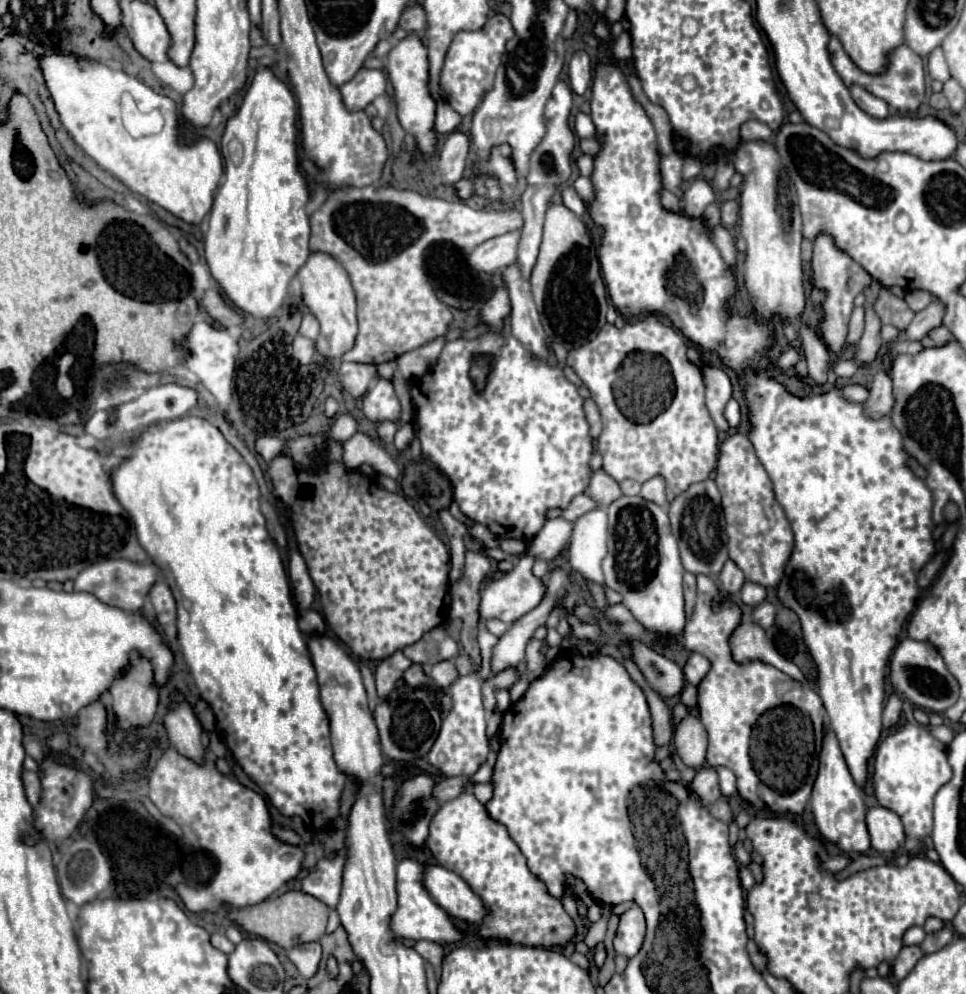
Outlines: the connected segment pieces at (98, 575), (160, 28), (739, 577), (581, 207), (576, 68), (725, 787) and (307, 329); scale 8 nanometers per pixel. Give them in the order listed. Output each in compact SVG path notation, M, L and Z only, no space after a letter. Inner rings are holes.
M104 559L100 563L88 565L76 579L74 591L86 591L98 597L100 601L118 607L122 611L138 611L150 591L150 587L158 579L158 569L154 565L140 565L126 559Z
M132 1L128 15L134 49L148 61L168 61L170 33L156 7L146 1Z
M730 559L726 561L724 569L718 575L718 585L720 585L722 593L726 593L726 595L734 595L734 593L738 593L742 589L744 575L742 575L740 567L734 561L730 561Z
M568 187L568 189L564 189L564 193L562 193L562 199L564 199L564 205L568 207L568 209L572 209L576 215L580 215L580 217L584 217L586 213L588 213L588 205L578 197L578 193L572 189L572 187Z
M576 51L572 61L570 61L570 85L572 91L578 95L584 95L592 79L592 67L590 67L590 57L586 51Z
M714 767L714 771L718 771L718 779L720 779L720 791L724 797L730 797L736 793L736 777L728 767Z
M312 313L304 315L304 319L302 319L302 325L300 325L298 333L300 333L300 335L306 335L308 339L316 339L316 337L318 337L318 331L320 331L320 325L318 325L316 317L314 317Z

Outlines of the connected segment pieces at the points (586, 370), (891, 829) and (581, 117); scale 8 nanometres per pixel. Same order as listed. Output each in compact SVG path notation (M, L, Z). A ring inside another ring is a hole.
M650 313L644 319L626 321L622 329L606 323L590 343L568 351L566 357L566 365L570 365L590 389L590 397L602 415L604 427L596 439L596 449L602 455L602 469L618 483L624 479L644 483L654 475L662 475L666 479L668 501L678 497L692 483L704 481L718 459L718 429L704 405L704 377L702 371L688 361L686 351L688 345L684 335Z
M872 807L866 815L872 847L880 853L894 853L904 845L904 827L898 815L886 807Z
M578 113L576 115L576 121L574 121L574 127L576 127L576 133L580 139L586 139L586 137L596 137L596 125L592 123L590 115L586 113Z

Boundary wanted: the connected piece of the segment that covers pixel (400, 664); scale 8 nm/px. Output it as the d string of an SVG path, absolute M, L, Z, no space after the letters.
M396 651L392 657L380 661L376 669L376 689L382 699L388 697L388 693L396 687L396 683L402 679L404 671L412 665L410 659L406 659L400 651Z

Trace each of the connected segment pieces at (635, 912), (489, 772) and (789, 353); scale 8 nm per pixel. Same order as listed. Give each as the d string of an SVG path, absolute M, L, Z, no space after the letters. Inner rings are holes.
M632 905L626 913L620 915L620 925L614 937L614 949L618 955L634 957L646 935L646 919L638 905Z
M490 751L490 757L488 757L490 763L484 763L484 765L478 769L478 773L472 775L472 781L476 781L476 783L492 783L492 775L494 775L494 759L496 759L496 755Z
M789 348L783 352L780 358L775 363L775 367L781 370L787 370L794 367L800 360L800 356L797 350Z

